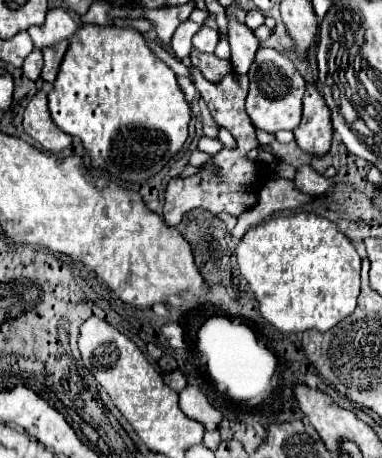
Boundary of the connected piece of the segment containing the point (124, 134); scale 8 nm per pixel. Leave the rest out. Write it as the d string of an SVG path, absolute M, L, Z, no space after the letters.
M81 25L69 37L69 49L49 93L55 125L79 137L93 165L117 181L143 181L183 147L191 119L175 73L149 49L133 27Z

